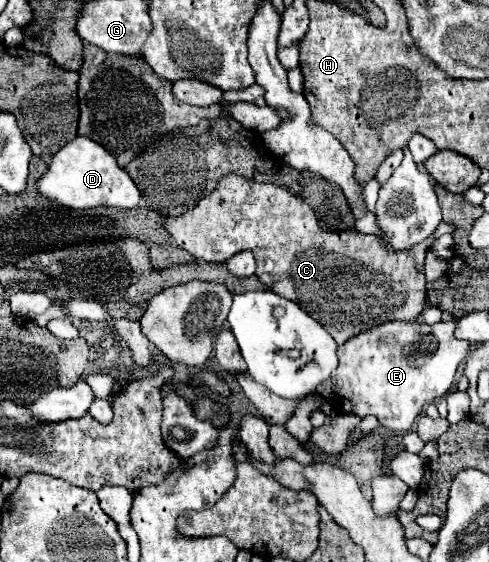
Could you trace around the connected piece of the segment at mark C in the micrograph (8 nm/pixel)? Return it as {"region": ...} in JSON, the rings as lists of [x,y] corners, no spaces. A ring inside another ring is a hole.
{"region":[[[228,173],[220,179],[212,193],[200,199],[194,209],[180,217],[168,217],[164,221],[164,229],[178,247],[208,263],[224,263],[232,255],[250,249],[256,255],[258,279],[274,293],[298,303],[310,317],[320,321],[338,345],[344,345],[352,335],[386,321],[418,321],[420,313],[428,307],[424,259],[426,247],[432,239],[420,243],[420,247],[412,247],[412,251],[388,255],[388,251],[380,247],[380,239],[376,239],[376,235],[364,235],[358,231],[322,231],[316,225],[312,209],[298,195],[280,185],[256,183]]]}

